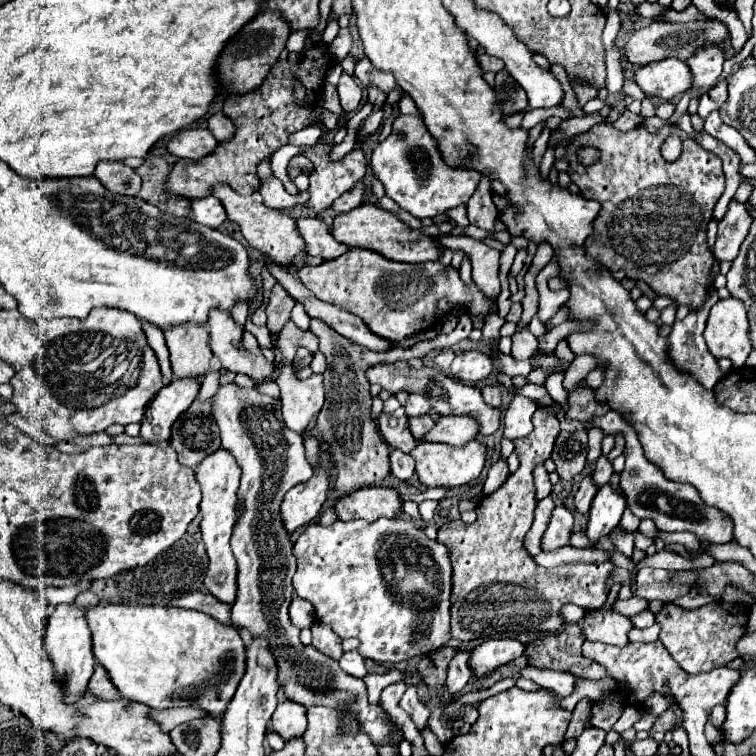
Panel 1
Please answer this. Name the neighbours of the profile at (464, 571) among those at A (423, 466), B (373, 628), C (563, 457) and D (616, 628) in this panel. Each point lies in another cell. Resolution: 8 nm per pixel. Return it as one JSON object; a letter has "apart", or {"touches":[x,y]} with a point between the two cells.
{"A":"apart","B":{"touches":[450,585]},"C":{"touches":[553,444]},"D":{"touches":[603,604]}}

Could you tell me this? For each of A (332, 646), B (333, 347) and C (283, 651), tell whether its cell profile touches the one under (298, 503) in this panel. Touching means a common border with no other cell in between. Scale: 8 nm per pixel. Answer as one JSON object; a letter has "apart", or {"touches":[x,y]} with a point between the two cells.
{"A":"apart","B":{"touches":[327,451]},"C":{"touches":[282,499]}}

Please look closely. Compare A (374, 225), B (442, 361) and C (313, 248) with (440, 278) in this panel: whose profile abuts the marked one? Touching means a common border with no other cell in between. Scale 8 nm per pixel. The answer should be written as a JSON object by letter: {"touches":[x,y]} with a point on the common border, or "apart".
{"A":{"touches":[389,258]},"B":"apart","C":{"touches":[337,256]}}

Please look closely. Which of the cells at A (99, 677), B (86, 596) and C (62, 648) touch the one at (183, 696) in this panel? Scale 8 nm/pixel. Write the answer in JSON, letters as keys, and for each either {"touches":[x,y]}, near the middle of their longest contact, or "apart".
{"A":{"touches":[109,678]},"B":{"touches":[92,605]},"C":{"touches":[90,636]}}

